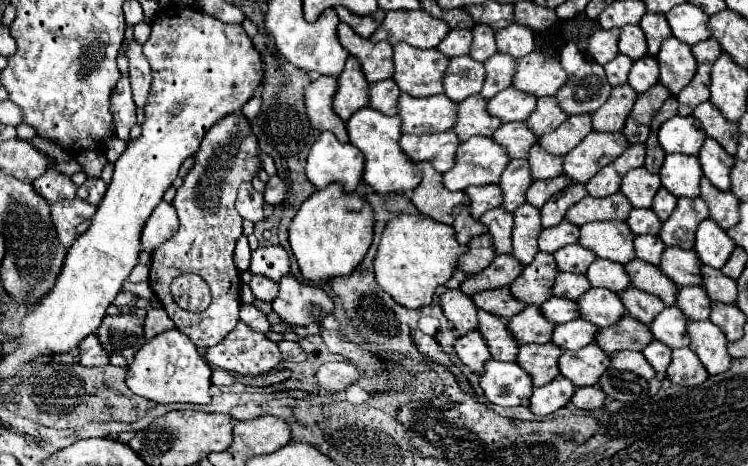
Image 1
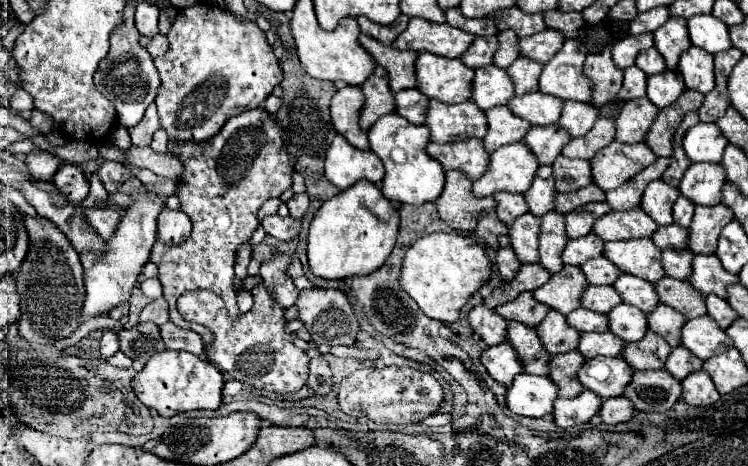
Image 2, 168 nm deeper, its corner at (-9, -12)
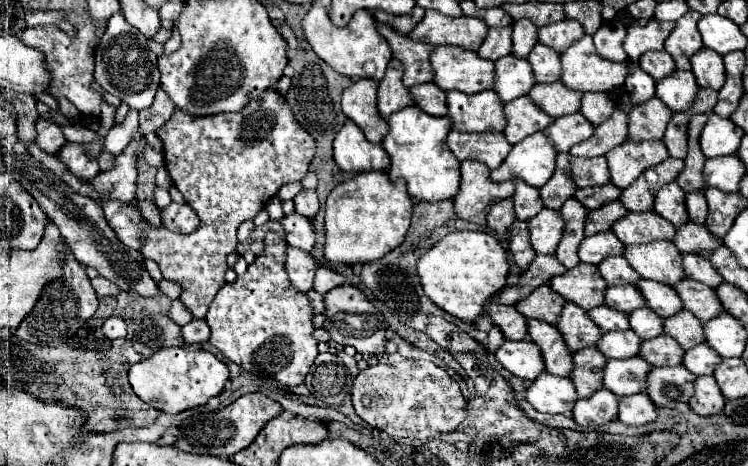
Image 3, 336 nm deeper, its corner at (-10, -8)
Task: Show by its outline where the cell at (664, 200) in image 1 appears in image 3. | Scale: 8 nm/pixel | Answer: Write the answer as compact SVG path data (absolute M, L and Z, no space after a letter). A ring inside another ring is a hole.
M695 190L695 192L687 192L685 196L685 206L687 206L687 214L689 220L695 224L705 224L705 216L707 216L707 202L703 196L703 190Z

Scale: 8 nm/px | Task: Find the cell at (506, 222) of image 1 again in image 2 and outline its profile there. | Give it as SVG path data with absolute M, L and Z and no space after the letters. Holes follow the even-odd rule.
M522 214L512 226L510 226L510 238L512 248L520 262L538 262L538 234L540 234L540 218L528 214Z

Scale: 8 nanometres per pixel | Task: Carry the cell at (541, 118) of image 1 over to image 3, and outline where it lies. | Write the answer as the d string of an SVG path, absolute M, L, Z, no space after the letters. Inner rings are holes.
M587 92L583 94L583 100L581 100L581 110L579 110L593 126L601 124L603 120L607 120L613 112L613 102L609 100L607 94L603 92Z

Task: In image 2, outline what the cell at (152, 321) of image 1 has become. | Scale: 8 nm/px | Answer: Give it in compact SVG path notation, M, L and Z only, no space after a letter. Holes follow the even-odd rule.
M166 322L160 326L162 338L166 342L166 348L170 350L184 350L184 352L192 352L196 356L204 354L204 344L202 344L202 336L198 336L192 330L182 330L178 328L174 322Z

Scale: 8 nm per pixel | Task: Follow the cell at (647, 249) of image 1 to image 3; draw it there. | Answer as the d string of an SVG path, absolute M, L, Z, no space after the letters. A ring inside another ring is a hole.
M681 254L683 258L683 270L687 278L693 278L697 282L703 282L711 288L717 288L723 278L715 272L715 268L711 266L711 262L699 254Z

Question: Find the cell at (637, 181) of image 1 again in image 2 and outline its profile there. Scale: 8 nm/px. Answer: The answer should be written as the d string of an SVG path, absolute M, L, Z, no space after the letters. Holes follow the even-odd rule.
M656 180L652 184L648 184L648 188L644 190L644 198L640 208L652 218L656 220L660 226L668 226L672 224L672 206L676 202L676 198L680 196L680 192L672 186L668 186L662 180Z

